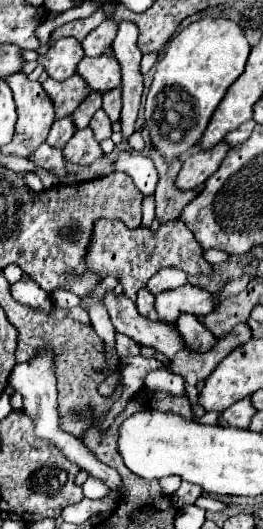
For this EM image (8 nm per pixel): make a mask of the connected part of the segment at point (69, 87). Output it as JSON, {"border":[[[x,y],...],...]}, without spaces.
{"border":[[[74,74],[62,82],[54,82],[48,78],[44,84],[44,90],[50,94],[54,108],[56,108],[56,118],[70,116],[78,104],[88,96],[90,88],[86,86],[86,80],[80,78],[80,74]]]}

